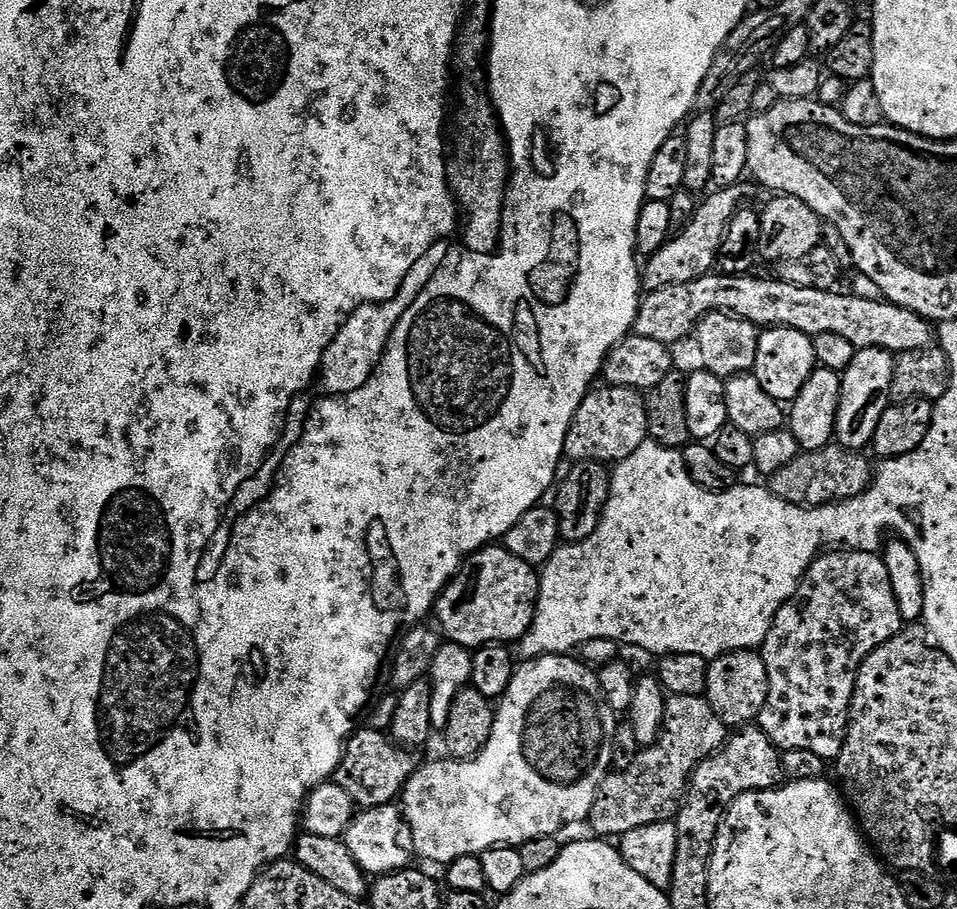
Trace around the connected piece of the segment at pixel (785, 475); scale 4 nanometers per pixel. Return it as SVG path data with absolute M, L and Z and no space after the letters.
M839 446L819 448L817 452L801 451L800 455L794 458L794 462L771 473L770 491L777 501L804 504L800 506L805 509L863 497L874 474L873 465L868 465L866 457L867 455L850 452Z

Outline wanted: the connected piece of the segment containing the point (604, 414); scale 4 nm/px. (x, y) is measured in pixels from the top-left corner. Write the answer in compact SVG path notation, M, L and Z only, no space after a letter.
M588 394L572 420L564 450L567 459L593 460L596 464L612 466L630 458L630 454L641 448L647 439L648 410L643 403L631 404L628 400L615 400L612 396Z

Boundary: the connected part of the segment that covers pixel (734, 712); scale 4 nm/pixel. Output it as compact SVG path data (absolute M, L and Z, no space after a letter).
M759 651L726 652L709 663L704 696L714 714L718 714L724 723L725 729L739 730L759 721L762 706L766 706L768 701L769 690L770 678L766 674L766 662Z

